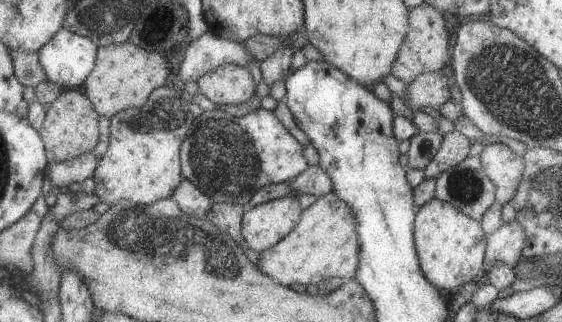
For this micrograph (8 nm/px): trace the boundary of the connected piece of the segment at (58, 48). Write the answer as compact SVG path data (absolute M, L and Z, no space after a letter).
M62 27L37 53L50 82L63 90L81 90L94 68L97 52L91 38Z

